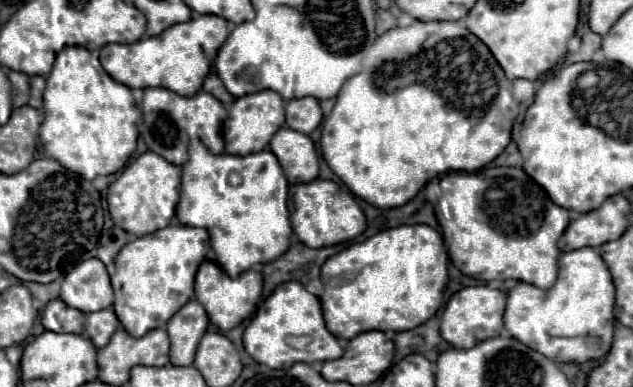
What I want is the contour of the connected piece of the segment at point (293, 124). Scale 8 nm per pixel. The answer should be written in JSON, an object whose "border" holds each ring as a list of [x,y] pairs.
{"border":[[[301,97],[287,103],[287,125],[301,133],[311,133],[323,119],[319,101],[315,97]]]}

